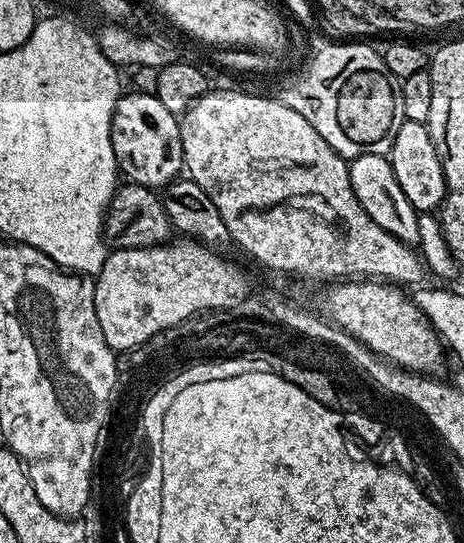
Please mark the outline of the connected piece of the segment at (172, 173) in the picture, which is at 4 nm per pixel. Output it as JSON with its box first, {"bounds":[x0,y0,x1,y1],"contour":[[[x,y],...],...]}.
{"bounds":[111,93,184,188],"contour":[[[153,93],[120,94],[111,118],[111,144],[116,168],[122,174],[124,171],[130,182],[143,187],[166,188],[184,170],[179,119]]]}

